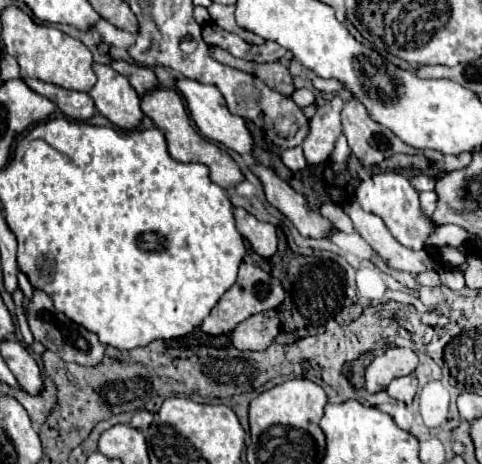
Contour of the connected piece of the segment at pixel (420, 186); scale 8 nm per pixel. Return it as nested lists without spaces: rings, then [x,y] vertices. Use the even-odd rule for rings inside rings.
[[[415,175],[411,179],[411,185],[417,189],[417,191],[431,191],[435,187],[437,179],[435,177],[429,177],[429,175]]]

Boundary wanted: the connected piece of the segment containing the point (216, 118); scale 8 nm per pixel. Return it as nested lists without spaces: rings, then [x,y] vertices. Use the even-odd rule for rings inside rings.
[[[179,79],[177,81],[177,89],[185,95],[187,105],[189,105],[189,111],[191,111],[191,117],[193,117],[195,125],[199,127],[199,131],[207,139],[213,139],[217,143],[223,143],[225,147],[229,147],[229,149],[233,149],[233,151],[237,151],[241,155],[253,153],[253,135],[251,135],[247,123],[243,121],[243,117],[233,115],[227,109],[227,103],[225,103],[225,99],[223,99],[223,95],[219,93],[217,87],[203,85],[203,83],[191,81],[191,79]]]

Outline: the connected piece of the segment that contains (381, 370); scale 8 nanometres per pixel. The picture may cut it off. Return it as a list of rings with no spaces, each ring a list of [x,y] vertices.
[[[389,347],[383,355],[375,357],[371,365],[365,369],[365,389],[369,393],[377,393],[387,389],[387,385],[395,377],[411,375],[417,367],[417,353],[403,347]]]

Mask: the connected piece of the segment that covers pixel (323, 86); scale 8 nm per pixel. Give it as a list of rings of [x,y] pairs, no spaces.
[[[318,76],[313,78],[312,83],[317,90],[324,93],[335,93],[343,88],[342,84],[335,79],[326,80]]]

